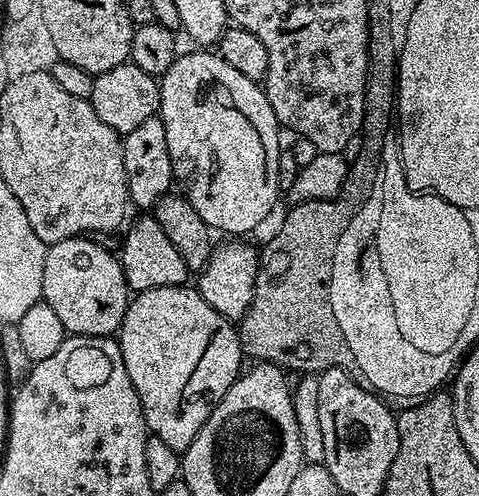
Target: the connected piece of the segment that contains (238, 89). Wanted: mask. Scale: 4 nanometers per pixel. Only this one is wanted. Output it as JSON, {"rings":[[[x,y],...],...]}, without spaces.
{"rings":[[[193,49],[197,51],[189,51],[178,54],[176,61],[171,65],[171,69],[167,69],[167,73],[160,76],[161,85],[161,110],[159,118],[163,121],[163,129],[167,129],[167,153],[171,153],[171,165],[173,166],[174,180],[181,183],[180,190],[183,192],[187,201],[191,201],[191,205],[195,205],[195,213],[199,213],[199,217],[203,217],[205,224],[214,232],[226,231],[229,237],[245,237],[248,231],[253,231],[269,214],[273,211],[273,206],[277,203],[277,195],[279,196],[279,188],[277,186],[277,174],[279,173],[279,153],[283,149],[281,143],[282,128],[279,126],[275,113],[271,109],[271,105],[267,101],[265,92],[261,83],[251,81],[247,77],[243,77],[243,73],[239,73],[239,69],[227,65],[227,61],[223,61],[223,57],[219,53],[214,53],[209,49]]]}

